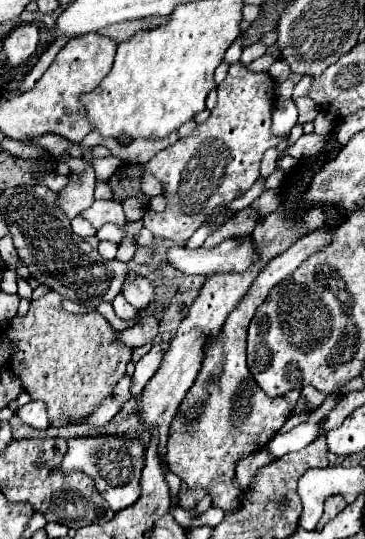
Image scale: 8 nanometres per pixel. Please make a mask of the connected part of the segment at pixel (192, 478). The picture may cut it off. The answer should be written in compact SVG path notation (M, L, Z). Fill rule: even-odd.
M321 228L315 230L301 240L297 240L287 252L273 258L255 278L253 286L249 288L243 302L229 314L229 318L223 324L223 330L217 338L211 338L207 344L203 368L187 392L183 404L177 410L177 416L171 422L169 430L169 442L167 442L167 460L169 468L189 486L189 488L203 488L205 494L213 498L213 506L221 508L223 512L237 510L241 506L243 490L233 484L235 478L235 466L241 462L241 458L247 458L249 454L261 450L273 434L279 432L279 428L295 414L311 414L313 408L299 398L295 404L289 404L285 398L269 398L253 380L247 362L245 362L245 346L247 346L247 328L249 322L269 294L269 290L279 284L283 278L287 278L305 258L321 250L321 246L327 246L331 236L335 234L335 228ZM195 402L203 402L203 410L193 426L185 426L179 414L187 410L187 406L193 406Z

